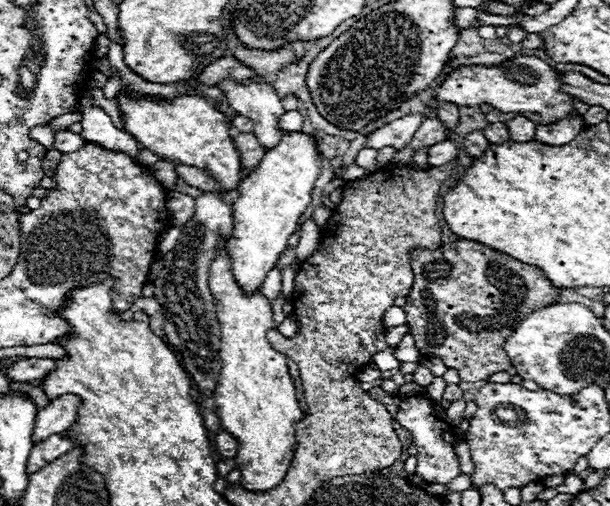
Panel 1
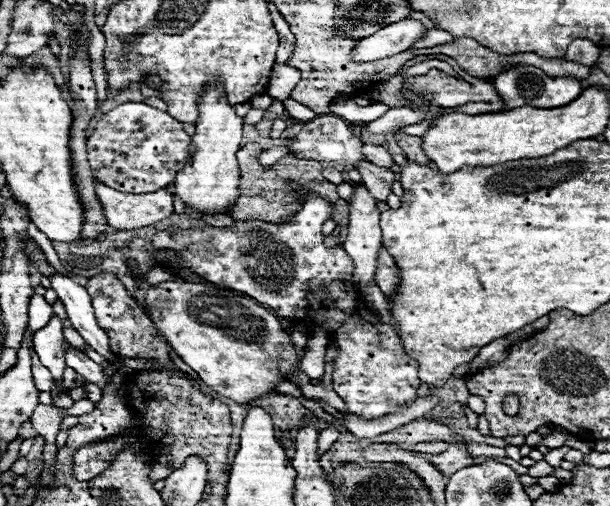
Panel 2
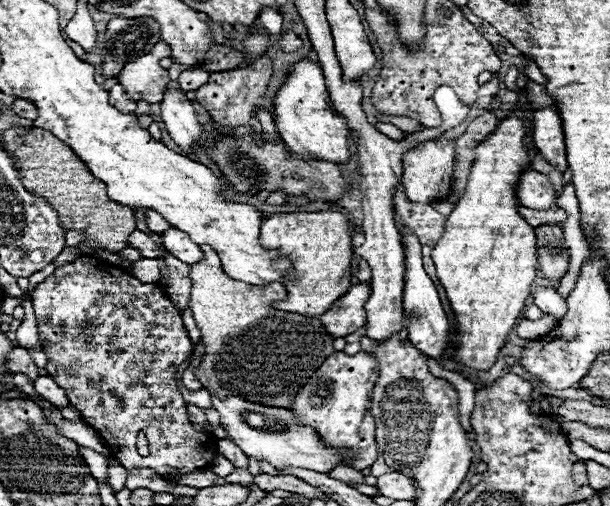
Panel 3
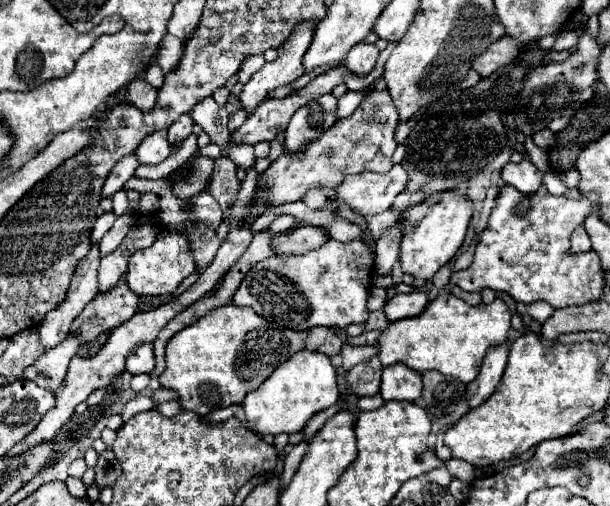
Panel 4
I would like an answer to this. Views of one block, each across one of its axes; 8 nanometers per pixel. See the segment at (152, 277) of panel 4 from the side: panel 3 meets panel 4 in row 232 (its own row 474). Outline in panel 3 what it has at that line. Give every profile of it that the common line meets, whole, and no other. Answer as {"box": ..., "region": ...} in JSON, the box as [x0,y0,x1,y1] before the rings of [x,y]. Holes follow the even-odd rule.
{"box":[32,258,216,480],"region":[[[78,258],[76,262],[72,264],[66,264],[66,266],[60,266],[54,270],[54,274],[50,278],[46,278],[46,282],[42,282],[34,292],[32,292],[32,304],[34,304],[34,314],[36,314],[36,322],[38,322],[38,334],[40,334],[40,344],[42,344],[42,350],[48,358],[48,364],[46,364],[46,372],[56,380],[56,384],[60,384],[64,390],[66,390],[66,396],[70,400],[70,404],[82,414],[84,422],[88,426],[92,426],[104,440],[106,444],[110,446],[110,452],[112,456],[128,470],[132,468],[152,468],[156,470],[156,474],[160,474],[164,480],[178,480],[182,474],[190,474],[194,470],[200,470],[200,468],[208,468],[216,456],[216,438],[212,434],[206,434],[206,432],[198,432],[194,430],[194,426],[190,424],[188,420],[188,412],[186,412],[186,402],[182,398],[182,394],[178,392],[176,388],[176,370],[178,366],[192,354],[192,342],[188,338],[188,332],[182,324],[182,316],[180,312],[172,306],[172,302],[168,300],[164,288],[160,284],[142,284],[140,280],[136,280],[134,276],[130,276],[130,272],[122,270],[122,268],[116,268],[116,266],[110,266],[110,264],[104,264],[100,260],[88,260],[88,258]],[[144,432],[146,434],[146,440],[148,440],[148,448],[150,448],[150,454],[148,456],[140,456],[136,452],[136,438],[138,434]]]}

